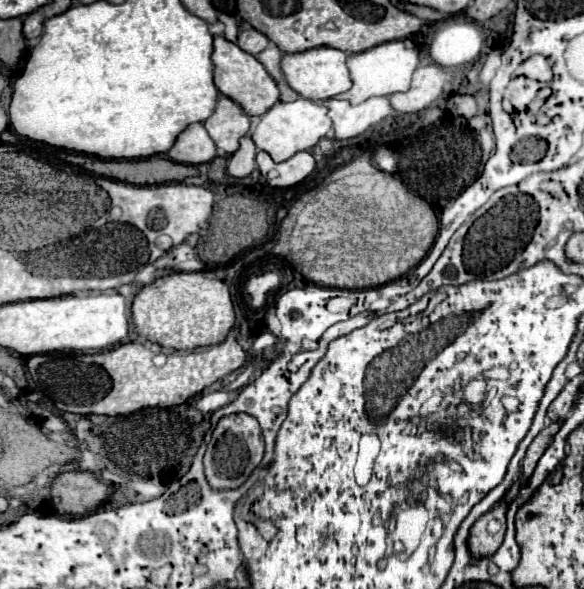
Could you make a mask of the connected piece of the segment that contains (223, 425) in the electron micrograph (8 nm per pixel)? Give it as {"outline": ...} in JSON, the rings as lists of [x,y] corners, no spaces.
{"outline":[[[248,413],[226,415],[218,421],[212,439],[208,443],[208,449],[204,453],[206,479],[214,489],[236,489],[258,467],[262,455],[264,455],[264,437],[258,421]]]}

